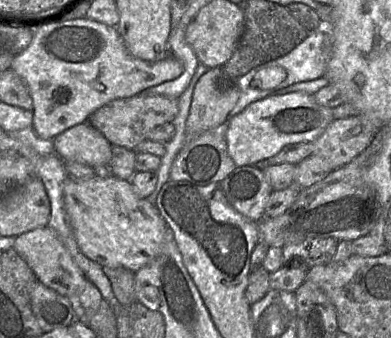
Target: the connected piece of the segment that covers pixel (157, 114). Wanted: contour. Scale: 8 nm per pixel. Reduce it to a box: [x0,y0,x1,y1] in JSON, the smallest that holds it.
[87,95,178,149]

